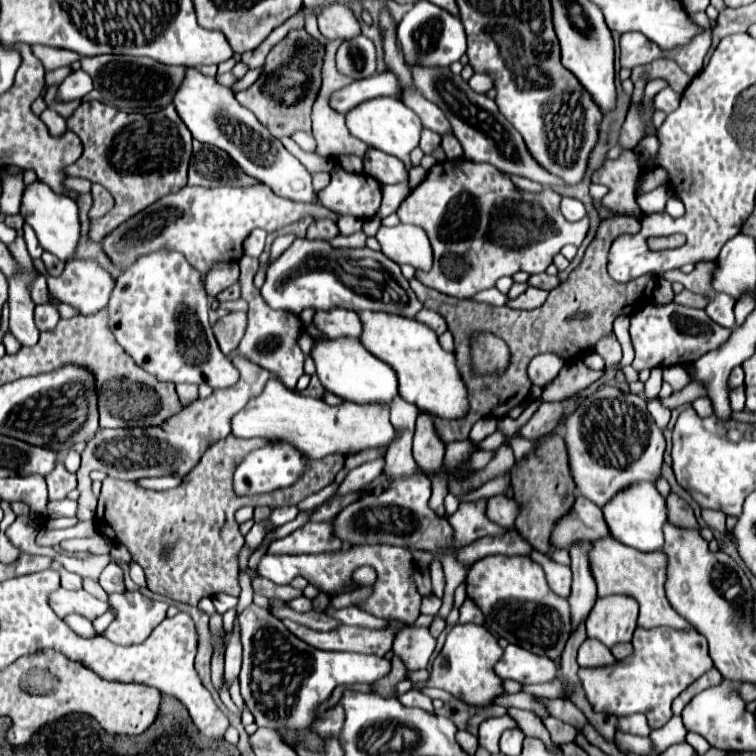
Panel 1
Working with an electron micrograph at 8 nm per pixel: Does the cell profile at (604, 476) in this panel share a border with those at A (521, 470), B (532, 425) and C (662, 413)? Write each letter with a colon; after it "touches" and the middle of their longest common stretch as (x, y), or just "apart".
A: touches (569, 461)
B: touches (574, 410)
C: touches (652, 418)

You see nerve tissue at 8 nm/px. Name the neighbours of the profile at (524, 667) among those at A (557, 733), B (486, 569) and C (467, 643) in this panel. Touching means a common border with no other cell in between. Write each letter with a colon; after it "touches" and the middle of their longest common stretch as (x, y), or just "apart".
A: apart
B: touches (534, 653)
C: touches (494, 666)

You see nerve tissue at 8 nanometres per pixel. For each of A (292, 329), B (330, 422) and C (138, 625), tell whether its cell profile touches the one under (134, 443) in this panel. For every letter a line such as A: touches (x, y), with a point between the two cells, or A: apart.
A: touches (253, 362)
B: touches (247, 401)
C: apart

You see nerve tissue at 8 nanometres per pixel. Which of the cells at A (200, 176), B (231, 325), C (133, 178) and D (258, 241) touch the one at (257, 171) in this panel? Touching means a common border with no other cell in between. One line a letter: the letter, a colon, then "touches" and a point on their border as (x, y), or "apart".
A: touches (228, 155)
B: apart
C: touches (182, 120)
D: apart

